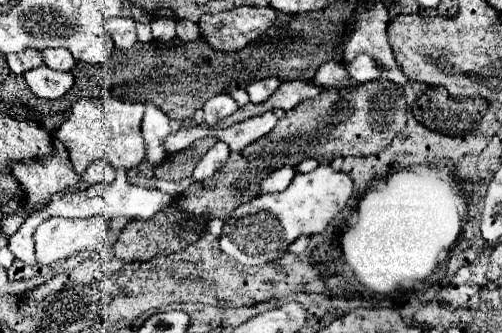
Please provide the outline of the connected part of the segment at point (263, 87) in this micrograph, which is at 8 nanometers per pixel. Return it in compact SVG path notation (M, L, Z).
M266 77L266 79L260 79L260 81L254 81L252 85L248 85L246 87L246 91L248 91L248 97L250 97L250 101L252 103L262 103L262 101L266 101L278 87L280 87L280 79L278 77Z

